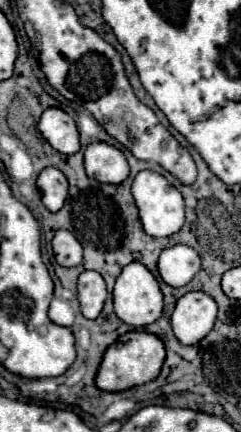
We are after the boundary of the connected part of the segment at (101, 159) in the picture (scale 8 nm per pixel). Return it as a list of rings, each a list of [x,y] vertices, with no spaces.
[[[99,142],[85,148],[85,172],[97,182],[121,184],[129,176],[129,164],[121,150]]]

